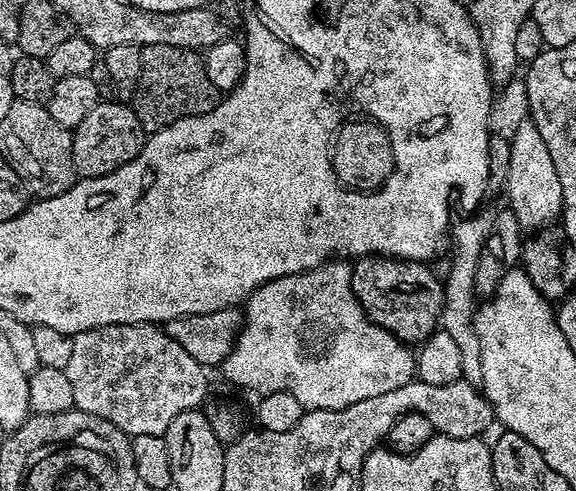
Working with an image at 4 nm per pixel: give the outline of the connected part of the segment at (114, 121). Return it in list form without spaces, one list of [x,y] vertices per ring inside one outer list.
[[[114,99],[100,100],[99,105],[93,107],[93,111],[89,111],[89,115],[85,115],[85,119],[81,119],[81,123],[73,130],[75,172],[80,178],[109,175],[113,171],[117,171],[117,167],[132,161],[142,151],[144,140],[145,130],[130,104],[120,103]]]

